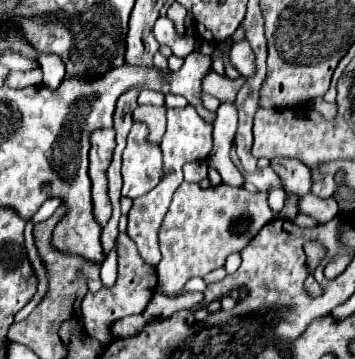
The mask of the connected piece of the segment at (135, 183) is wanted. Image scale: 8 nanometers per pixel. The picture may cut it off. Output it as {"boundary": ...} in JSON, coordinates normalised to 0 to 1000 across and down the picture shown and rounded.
{"boundary":[[[375,345],[358,412],[346,418],[346,546],[386,552],[414,540],[454,501],[454,418],[414,396],[414,357]]]}

